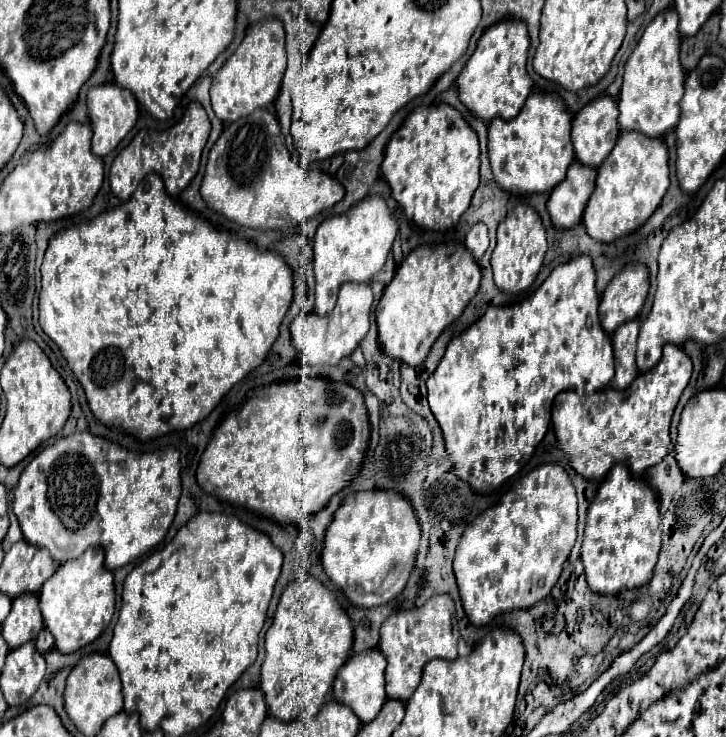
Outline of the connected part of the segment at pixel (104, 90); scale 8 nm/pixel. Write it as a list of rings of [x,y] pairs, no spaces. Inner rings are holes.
[[[104,83],[88,91],[88,117],[92,125],[92,153],[98,157],[108,155],[134,127],[138,119],[138,103],[128,89],[120,89],[114,83]]]

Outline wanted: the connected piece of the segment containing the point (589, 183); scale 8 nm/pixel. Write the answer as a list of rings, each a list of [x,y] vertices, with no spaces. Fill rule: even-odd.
[[[578,161],[570,165],[566,179],[556,185],[546,203],[554,229],[570,229],[582,221],[582,211],[592,195],[594,181],[596,169],[590,169]]]

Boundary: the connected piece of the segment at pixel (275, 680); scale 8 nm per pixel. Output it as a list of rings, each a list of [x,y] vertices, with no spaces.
[[[314,577],[302,579],[302,581],[298,581],[298,583],[290,583],[290,585],[284,589],[282,597],[280,597],[278,609],[276,609],[276,613],[274,613],[274,621],[272,621],[268,633],[266,633],[266,659],[264,659],[262,667],[260,667],[260,691],[264,693],[266,707],[268,707],[268,715],[274,717],[274,719],[278,719],[278,721],[292,721],[292,719],[296,719],[306,707],[310,707],[310,709],[314,711],[314,715],[316,715],[316,713],[320,711],[320,707],[330,699],[332,681],[334,681],[338,669],[340,669],[340,667],[346,663],[346,659],[350,657],[350,649],[352,649],[352,623],[350,623],[350,617],[344,613],[344,609],[338,605],[336,597],[334,597],[318,579],[314,579]]]

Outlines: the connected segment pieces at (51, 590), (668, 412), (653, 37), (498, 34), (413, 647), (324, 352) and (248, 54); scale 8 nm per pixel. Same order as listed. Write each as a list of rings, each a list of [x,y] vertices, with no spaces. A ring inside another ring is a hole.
[[[92,547],[76,561],[60,565],[44,583],[38,597],[44,625],[54,635],[56,651],[66,655],[96,641],[114,615],[114,575],[104,565],[104,551],[100,547]]]
[[[666,345],[660,363],[648,373],[640,373],[626,391],[606,387],[590,395],[560,393],[552,407],[552,425],[574,471],[584,479],[602,481],[616,463],[628,465],[632,475],[660,463],[670,451],[670,421],[690,373],[692,361],[682,347]]]
[[[666,9],[644,29],[636,49],[624,65],[624,81],[618,97],[618,125],[622,131],[638,131],[648,137],[660,137],[676,127],[680,117],[680,99],[684,95],[684,69],[678,53],[678,13],[674,9]]]
[[[506,19],[484,31],[478,41],[476,51],[466,61],[462,73],[456,79],[460,101],[482,121],[492,121],[494,117],[512,119],[520,113],[524,101],[532,91],[532,81],[526,73],[528,57],[528,29],[524,21]]]
[[[450,595],[432,597],[424,607],[418,607],[418,609],[392,613],[380,627],[380,645],[378,645],[388,661],[388,667],[386,667],[386,695],[388,695],[388,699],[396,699],[396,701],[406,703],[412,697],[412,693],[416,691],[416,687],[420,683],[422,669],[428,661],[432,661],[432,659],[454,661],[458,657],[458,639],[460,639],[460,629],[458,629],[458,621],[454,617],[454,601]]]
[[[344,283],[338,293],[338,303],[330,315],[320,317],[312,311],[300,315],[292,325],[292,335],[300,359],[308,365],[338,365],[340,359],[348,357],[368,333],[370,307],[372,291],[368,283]]]
[[[266,19],[252,25],[246,31],[246,37],[236,49],[236,53],[224,63],[224,67],[212,79],[210,99],[216,117],[222,123],[232,123],[256,109],[274,103],[280,91],[284,71],[286,71],[286,49],[284,49],[282,23],[278,19]]]

